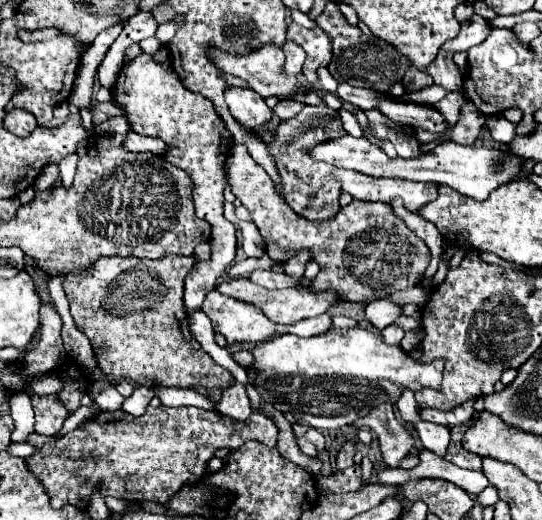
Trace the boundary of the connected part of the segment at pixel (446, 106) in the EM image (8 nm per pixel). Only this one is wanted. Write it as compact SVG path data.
M450 92L441 101L432 104L434 108L439 110L439 112L441 112L441 114L447 118L447 131L450 131L454 128L457 120L459 119L461 106L464 102L465 99L460 93Z

